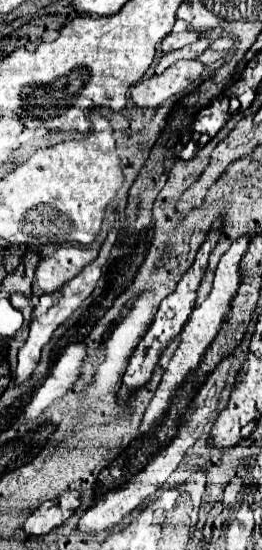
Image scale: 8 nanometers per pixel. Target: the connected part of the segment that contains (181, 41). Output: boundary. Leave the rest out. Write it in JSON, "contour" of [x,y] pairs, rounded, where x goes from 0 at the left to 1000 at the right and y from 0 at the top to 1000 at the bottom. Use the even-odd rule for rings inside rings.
{"contour":[[[714,53],[714,56],[691,56],[691,60],[645,60],[622,75],[615,75],[615,89],[622,96],[645,96],[660,89],[691,89],[737,75],[760,71],[760,60],[737,56],[737,53]]]}

